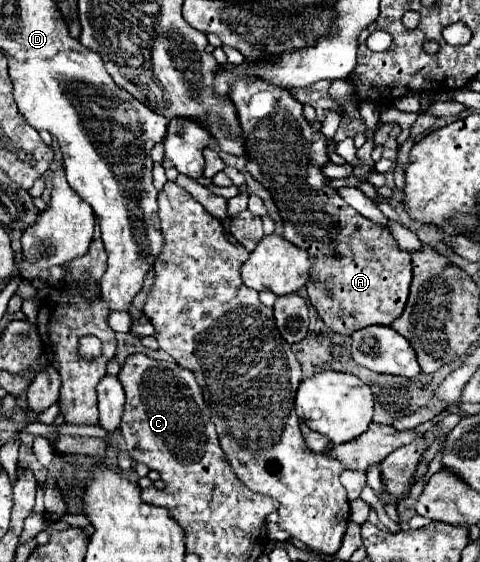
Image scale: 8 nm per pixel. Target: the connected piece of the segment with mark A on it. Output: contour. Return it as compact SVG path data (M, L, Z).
M256 78L256 82L232 82L232 102L238 110L246 138L248 172L266 188L270 186L270 194L284 220L284 238L306 250L310 256L312 268L306 288L308 300L318 316L332 332L346 336L372 324L390 326L390 322L404 312L408 300L408 288L412 282L410 256L398 248L388 230L358 214L338 196L336 190L326 184L326 176L320 166L328 162L328 154L326 136L320 132L320 122L310 124L302 114L302 104L288 90L280 90L280 86L272 86L270 82L260 82L260 78Z

